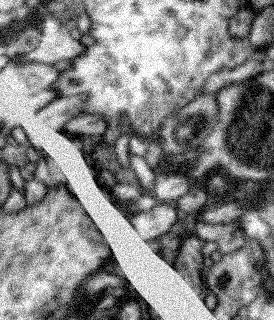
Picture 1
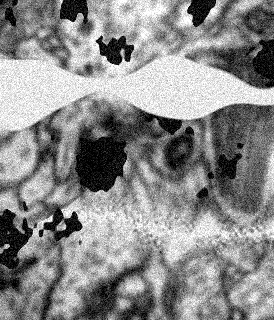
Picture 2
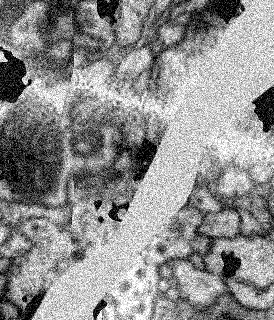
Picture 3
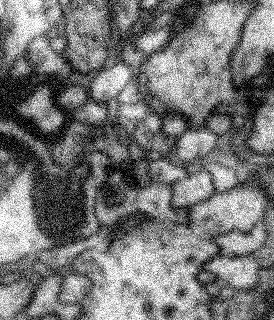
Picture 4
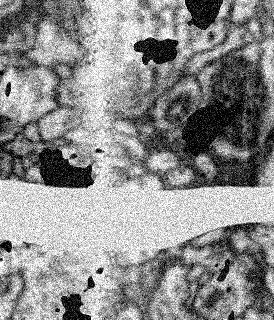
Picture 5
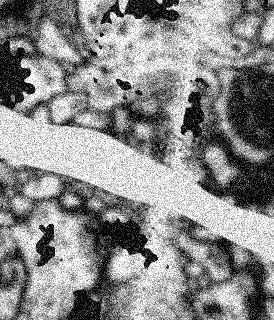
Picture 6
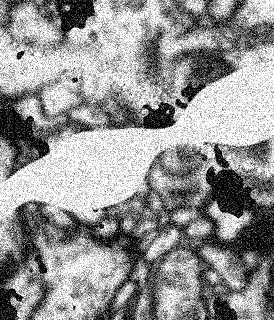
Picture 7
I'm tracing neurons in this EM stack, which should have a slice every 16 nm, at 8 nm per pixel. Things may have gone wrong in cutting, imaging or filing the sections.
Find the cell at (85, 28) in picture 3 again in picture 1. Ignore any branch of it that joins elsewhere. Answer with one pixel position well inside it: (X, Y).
(229, 238)

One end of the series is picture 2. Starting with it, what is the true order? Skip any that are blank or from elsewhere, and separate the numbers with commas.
2, 7, 4, 3, 6, 5, 1

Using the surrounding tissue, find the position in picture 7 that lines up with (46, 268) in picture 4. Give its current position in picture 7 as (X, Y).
(224, 33)

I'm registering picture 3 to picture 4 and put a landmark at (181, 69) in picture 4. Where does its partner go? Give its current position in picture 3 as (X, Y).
(189, 74)

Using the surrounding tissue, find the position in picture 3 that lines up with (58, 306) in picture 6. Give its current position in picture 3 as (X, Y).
(207, 41)

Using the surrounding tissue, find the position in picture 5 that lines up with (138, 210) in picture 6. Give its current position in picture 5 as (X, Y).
(142, 158)

